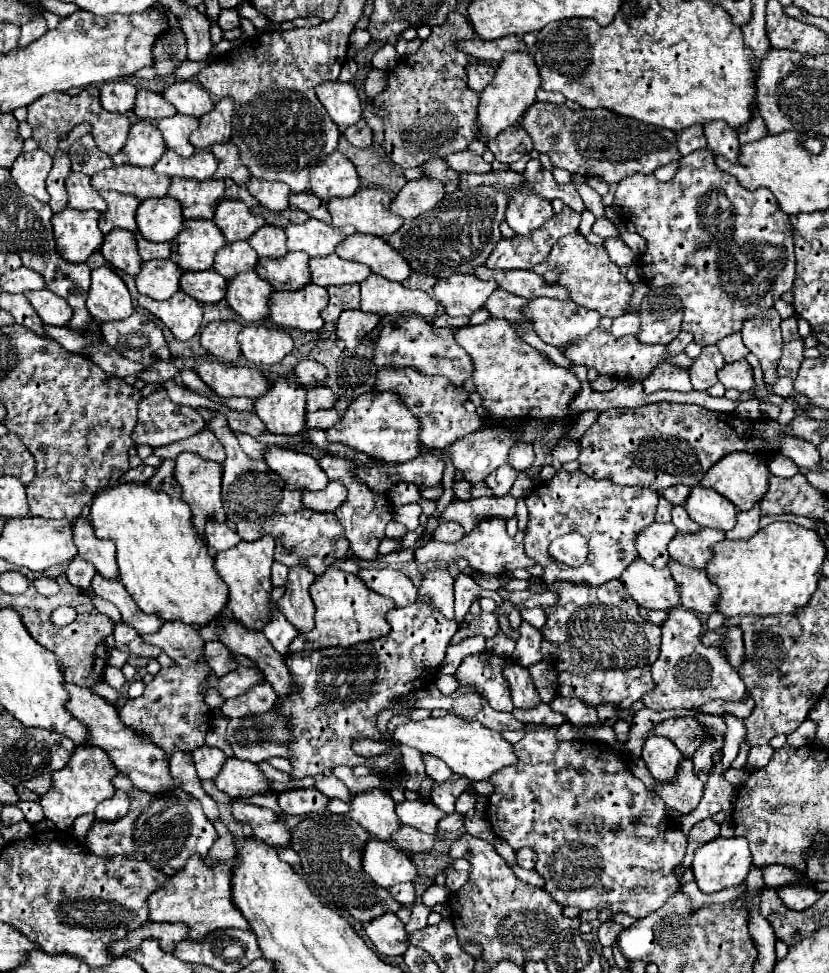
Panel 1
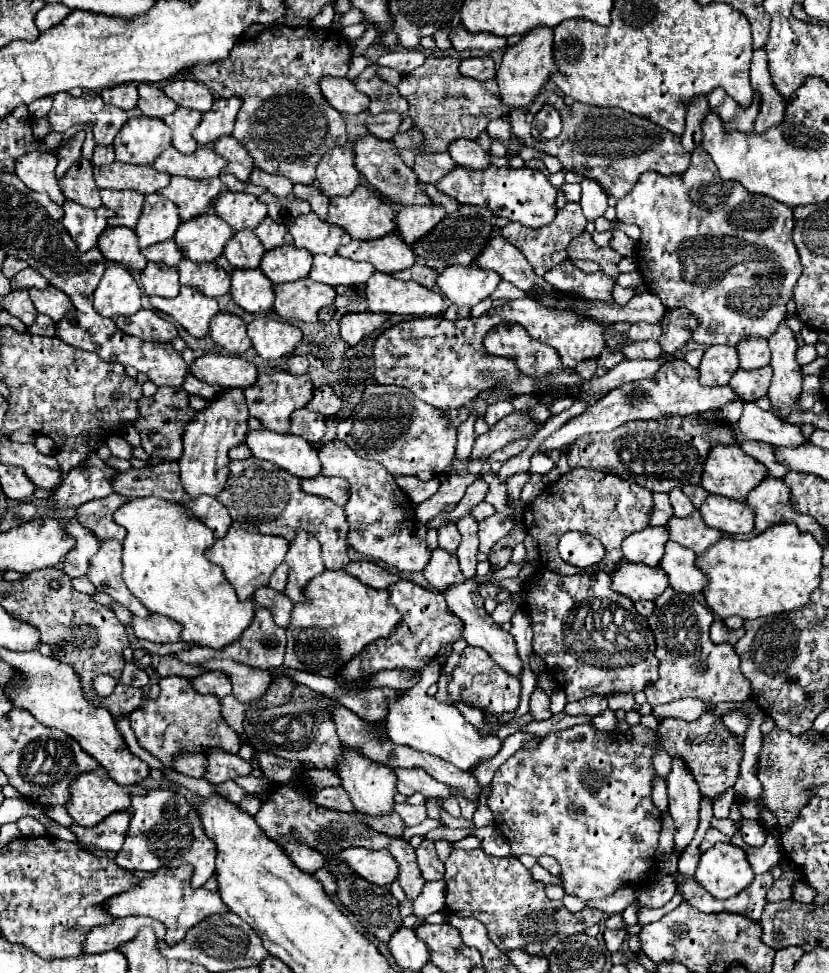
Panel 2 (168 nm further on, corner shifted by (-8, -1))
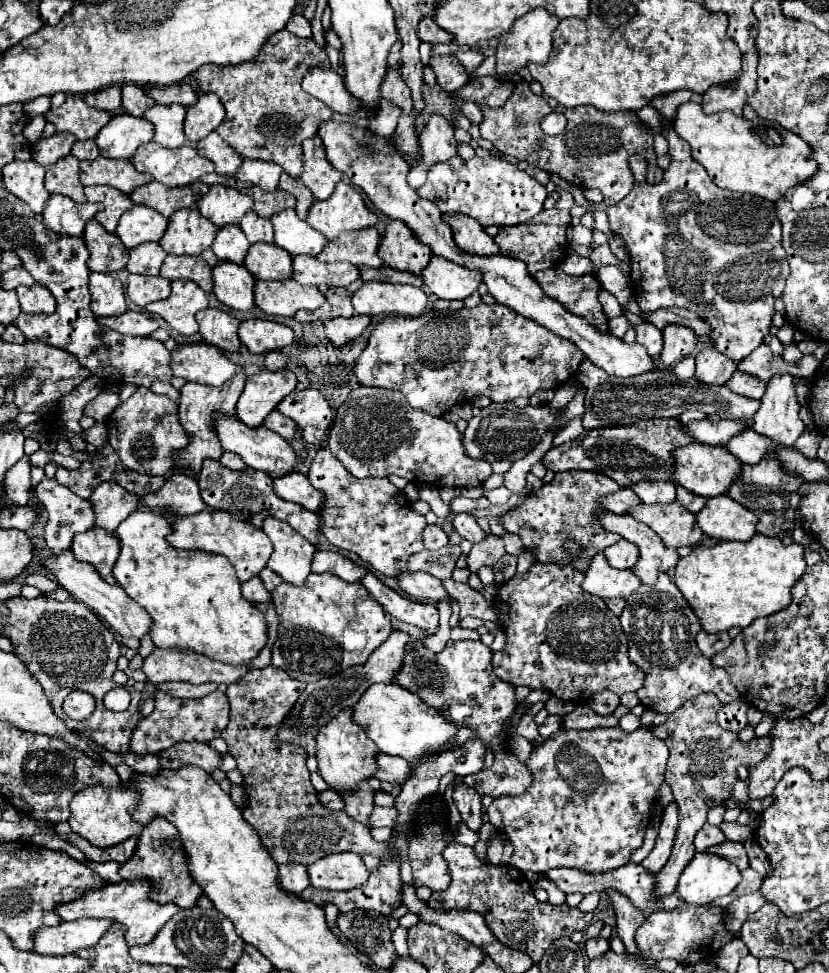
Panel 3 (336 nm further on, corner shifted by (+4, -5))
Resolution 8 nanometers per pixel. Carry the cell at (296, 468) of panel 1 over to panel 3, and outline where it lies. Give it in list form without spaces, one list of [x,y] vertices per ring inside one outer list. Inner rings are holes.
[[[212,414],[212,430],[216,432],[222,448],[226,452],[234,452],[238,454],[250,468],[254,470],[262,470],[266,472],[270,478],[278,478],[284,476],[288,472],[294,470],[296,464],[296,456],[290,448],[290,444],[278,436],[276,432],[260,426],[260,428],[248,428],[246,424],[242,424],[236,416],[224,416],[224,414]]]

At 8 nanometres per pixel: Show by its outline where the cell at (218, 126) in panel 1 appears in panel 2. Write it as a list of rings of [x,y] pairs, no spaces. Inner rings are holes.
[[[218,98],[210,112],[202,114],[200,126],[194,130],[194,140],[202,146],[210,146],[222,136],[230,136],[236,114],[240,110],[240,98]]]

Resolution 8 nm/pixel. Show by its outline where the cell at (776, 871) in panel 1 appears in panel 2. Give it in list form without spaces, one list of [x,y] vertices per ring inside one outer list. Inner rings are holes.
[[[736,832],[732,838],[730,838],[732,844],[736,846],[742,846],[746,850],[746,856],[748,856],[748,862],[754,870],[754,874],[764,874],[764,872],[770,872],[774,866],[778,866],[780,858],[782,858],[782,848],[780,848],[780,832],[770,832],[768,838],[766,838],[766,844],[762,848],[750,848],[742,842],[742,834]]]

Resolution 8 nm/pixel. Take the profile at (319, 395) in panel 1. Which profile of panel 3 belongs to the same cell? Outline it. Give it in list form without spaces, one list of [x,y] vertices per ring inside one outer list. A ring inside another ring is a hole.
[[[314,388],[296,390],[288,394],[276,406],[276,410],[296,422],[304,444],[316,444],[328,440],[334,412],[328,400],[318,390]]]

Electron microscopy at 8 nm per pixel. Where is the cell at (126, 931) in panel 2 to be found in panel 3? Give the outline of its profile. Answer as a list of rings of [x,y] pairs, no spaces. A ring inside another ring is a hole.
[[[84,918],[76,922],[62,922],[54,928],[42,928],[34,936],[34,952],[38,954],[74,954],[82,948],[92,948],[100,936],[110,928],[110,920]]]

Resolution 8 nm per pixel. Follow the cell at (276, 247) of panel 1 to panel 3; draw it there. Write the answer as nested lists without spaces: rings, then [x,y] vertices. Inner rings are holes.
[[[250,210],[244,220],[240,220],[240,228],[246,234],[250,244],[256,242],[272,242],[272,224],[268,218],[256,216],[254,210]]]

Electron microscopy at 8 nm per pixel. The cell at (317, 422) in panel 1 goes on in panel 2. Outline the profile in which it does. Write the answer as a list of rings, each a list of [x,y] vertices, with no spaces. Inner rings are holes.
[[[300,408],[292,414],[292,434],[302,436],[308,442],[318,442],[326,434],[326,418],[320,412]]]

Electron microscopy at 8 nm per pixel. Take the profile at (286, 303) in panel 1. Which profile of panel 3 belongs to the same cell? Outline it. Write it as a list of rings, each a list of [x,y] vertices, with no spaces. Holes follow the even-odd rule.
[[[296,280],[264,282],[254,286],[254,302],[260,310],[272,316],[294,316],[296,310],[316,310],[324,304],[324,294],[316,286],[296,284]]]

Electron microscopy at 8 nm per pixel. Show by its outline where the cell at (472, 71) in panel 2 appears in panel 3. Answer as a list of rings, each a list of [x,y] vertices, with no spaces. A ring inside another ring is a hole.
[[[432,54],[428,66],[434,70],[436,82],[440,84],[440,88],[444,92],[456,92],[456,90],[460,90],[468,82],[464,66],[454,56]]]

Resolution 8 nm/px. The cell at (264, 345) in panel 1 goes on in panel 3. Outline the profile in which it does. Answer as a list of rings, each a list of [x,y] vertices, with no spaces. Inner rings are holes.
[[[252,318],[242,322],[238,328],[238,336],[252,354],[280,350],[294,342],[294,334],[288,326],[262,318]]]

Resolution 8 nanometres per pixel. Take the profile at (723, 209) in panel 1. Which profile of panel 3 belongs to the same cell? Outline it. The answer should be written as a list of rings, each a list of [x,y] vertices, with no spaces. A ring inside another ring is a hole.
[[[644,106],[636,112],[636,116],[640,116],[644,124],[670,142],[668,154],[672,156],[672,164],[664,172],[662,182],[654,186],[648,182],[634,184],[632,192],[624,200],[608,208],[610,230],[624,238],[630,252],[630,280],[636,290],[636,300],[644,312],[656,312],[668,306],[696,312],[712,326],[712,344],[738,364],[754,348],[758,348],[770,332],[774,300],[780,298],[790,274],[786,252],[780,244],[780,220],[774,212],[774,202],[752,194],[736,194],[732,190],[718,188],[712,184],[712,178],[706,174],[704,166],[692,160],[688,144],[676,136],[674,128],[670,126],[668,130],[660,130],[662,116],[656,108]]]

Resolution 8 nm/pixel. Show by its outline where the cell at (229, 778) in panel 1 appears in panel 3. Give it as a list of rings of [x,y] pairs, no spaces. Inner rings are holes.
[[[178,742],[172,748],[158,752],[162,768],[180,768],[184,764],[194,764],[212,772],[220,764],[220,756],[208,744],[200,742]]]

